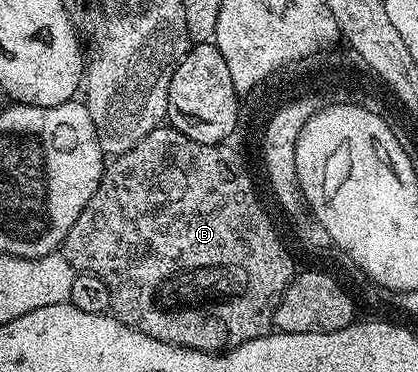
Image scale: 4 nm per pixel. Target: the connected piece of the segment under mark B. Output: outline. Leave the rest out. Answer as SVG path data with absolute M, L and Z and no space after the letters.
M160 124L156 130L149 132L129 152L118 155L115 162L106 167L97 184L97 192L89 196L89 204L81 208L81 216L73 223L73 228L65 236L61 253L65 260L77 272L101 276L105 288L109 288L111 310L114 317L134 330L145 332L162 342L174 346L184 346L194 350L222 352L234 350L249 340L257 340L272 329L271 317L279 298L297 273L297 268L287 262L287 254L283 254L283 246L275 242L275 234L271 234L271 226L263 222L263 214L259 214L259 206L255 206L255 198L251 198L251 186L247 186L247 178L243 178L243 170L239 170L239 162L235 162L235 154L227 154L227 150L213 150L213 144L201 144L197 140L189 140L180 130L170 124Z

